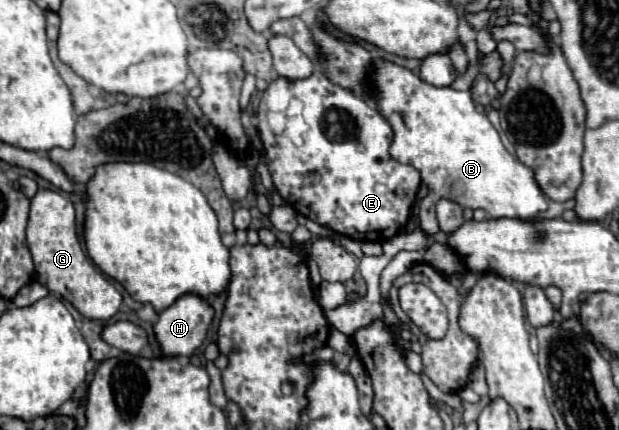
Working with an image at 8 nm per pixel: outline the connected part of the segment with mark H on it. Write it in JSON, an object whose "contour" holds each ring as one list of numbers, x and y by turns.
{"contour":[[194,293,180,295,170,307,166,307,160,313,158,321,154,323,154,331,160,341,162,351,166,355,174,355,174,357,190,357,204,343,212,319,214,319,214,307,208,299,194,295]]}

